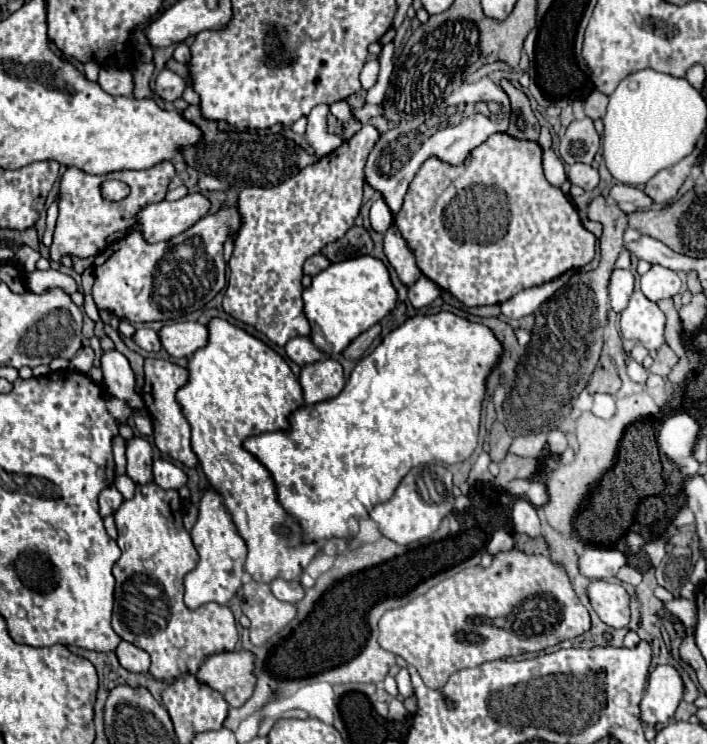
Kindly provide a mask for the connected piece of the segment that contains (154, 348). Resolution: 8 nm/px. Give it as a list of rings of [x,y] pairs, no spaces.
[[[137,328],[132,337],[134,343],[140,348],[148,350],[149,352],[159,352],[161,350],[161,342],[158,333],[151,328]]]

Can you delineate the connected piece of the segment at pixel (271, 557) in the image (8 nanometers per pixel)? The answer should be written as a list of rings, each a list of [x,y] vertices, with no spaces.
[[[211,318],[207,330],[209,330],[207,346],[195,350],[193,356],[187,358],[189,378],[177,390],[177,402],[191,426],[191,448],[199,458],[207,480],[223,496],[223,504],[229,510],[239,536],[245,540],[247,546],[245,570],[251,574],[251,578],[267,584],[275,578],[297,580],[305,570],[305,566],[319,554],[319,544],[313,542],[303,544],[299,522],[295,522],[295,518],[291,518],[277,502],[275,482],[271,474],[255,456],[243,450],[241,444],[249,436],[289,428],[289,414],[303,406],[301,386],[293,376],[291,368],[287,366],[287,362],[263,340],[251,336],[247,330],[223,318]]]

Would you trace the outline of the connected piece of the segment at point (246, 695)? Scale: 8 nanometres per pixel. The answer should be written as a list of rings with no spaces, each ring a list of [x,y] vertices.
[[[245,650],[215,654],[205,660],[195,678],[217,690],[231,708],[239,708],[251,698],[255,688],[255,678],[251,678],[253,660]]]

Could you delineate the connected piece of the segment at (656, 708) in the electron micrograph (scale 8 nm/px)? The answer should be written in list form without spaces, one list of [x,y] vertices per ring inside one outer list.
[[[657,666],[639,704],[639,718],[645,726],[667,724],[683,698],[683,682],[673,666]]]

